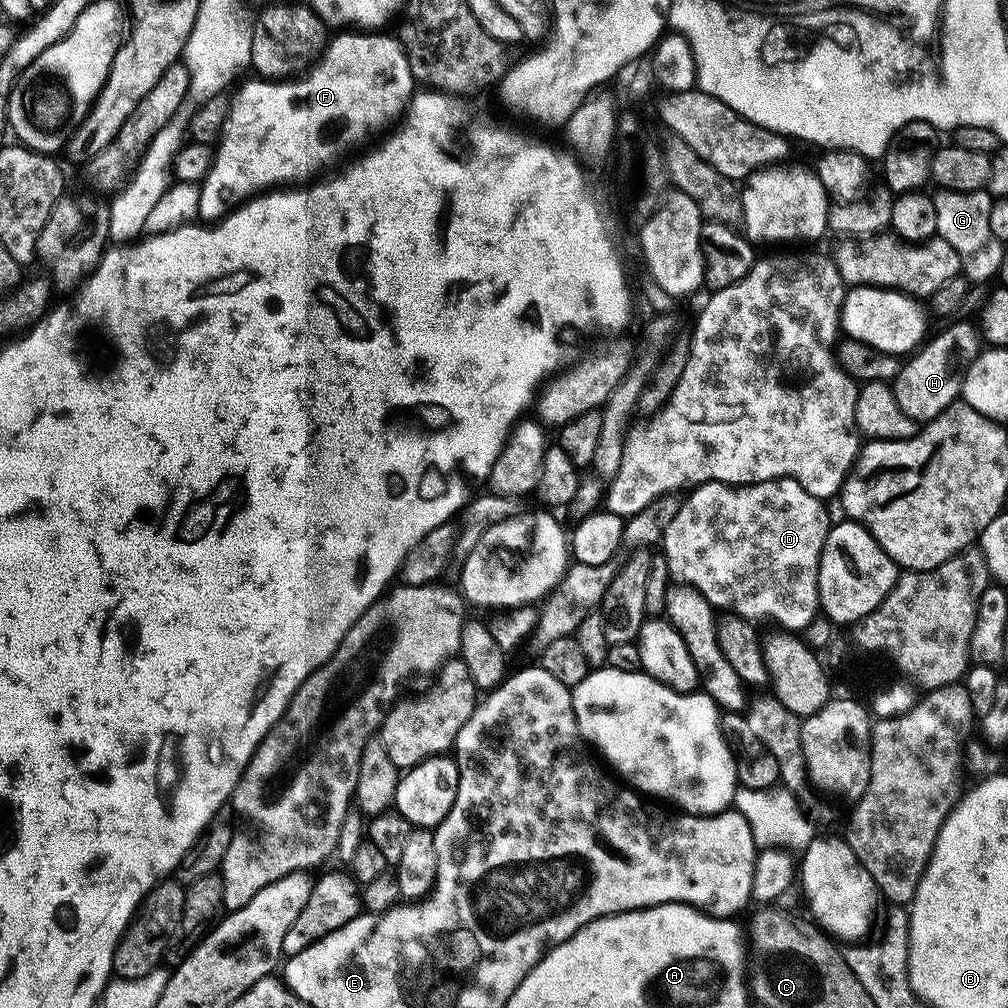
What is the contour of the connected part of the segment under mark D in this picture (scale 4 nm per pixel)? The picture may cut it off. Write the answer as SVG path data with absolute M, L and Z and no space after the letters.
M783 476L777 480L767 480L757 484L742 484L733 486L731 484L702 484L687 493L679 505L677 514L673 521L664 528L664 539L662 541L662 555L668 563L669 577L677 585L687 586L700 592L706 602L712 604L713 609L721 610L725 608L725 613L735 614L742 620L757 622L756 620L773 620L776 624L781 624L781 629L789 633L796 634L808 627L816 619L821 611L820 595L818 594L818 566L822 558L822 546L826 542L826 534L830 527L828 512L825 501L818 499L814 494L807 492L796 480L791 480Z

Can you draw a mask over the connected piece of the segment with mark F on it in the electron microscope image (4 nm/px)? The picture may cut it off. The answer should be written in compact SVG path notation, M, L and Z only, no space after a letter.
M341 32L341 36L329 39L320 59L307 72L287 82L251 78L231 93L228 113L214 144L212 166L200 184L201 221L219 222L228 215L230 206L239 206L277 186L307 181L320 164L338 159L367 132L392 119L412 98L412 71L395 35Z

